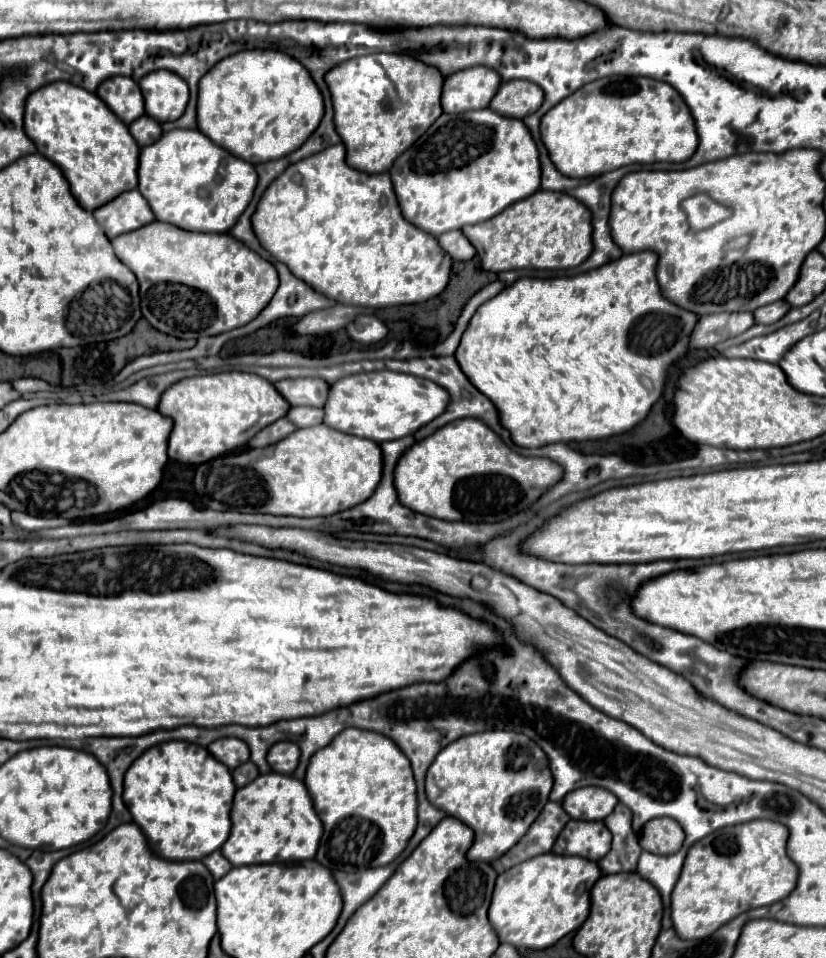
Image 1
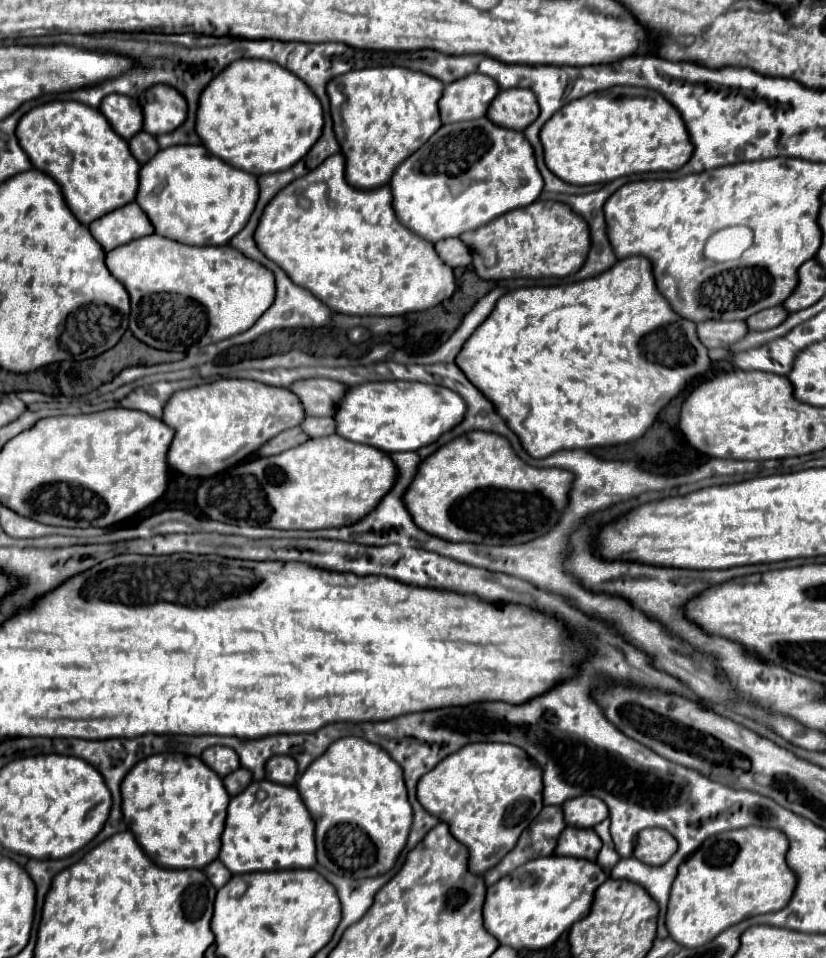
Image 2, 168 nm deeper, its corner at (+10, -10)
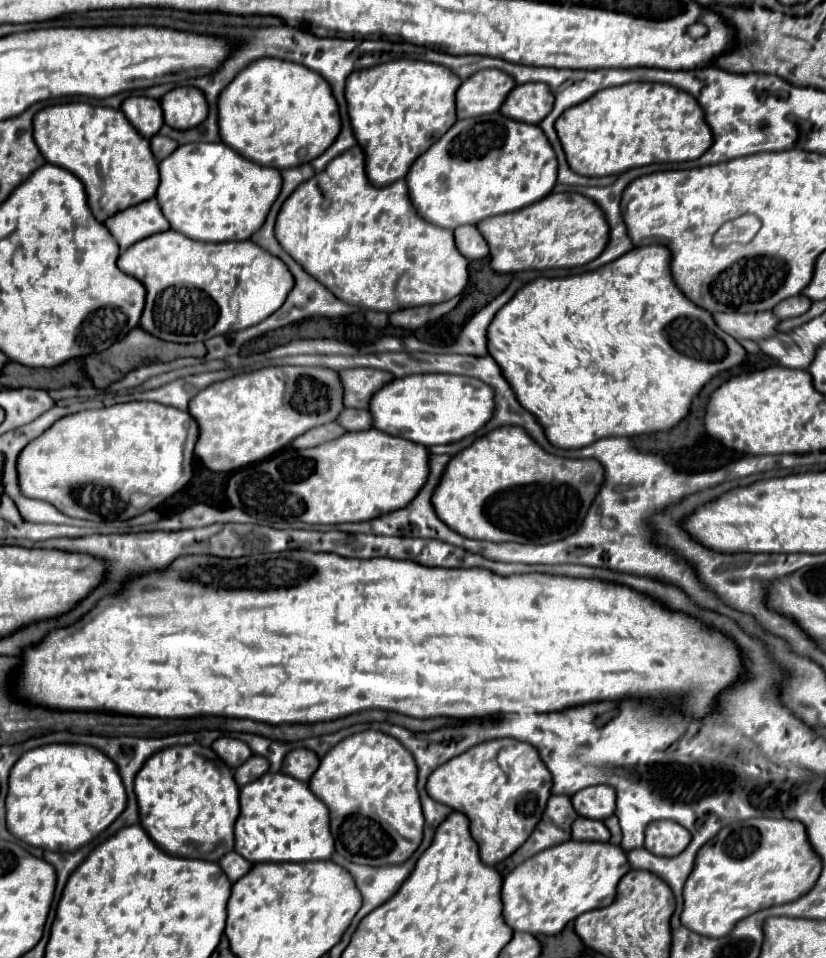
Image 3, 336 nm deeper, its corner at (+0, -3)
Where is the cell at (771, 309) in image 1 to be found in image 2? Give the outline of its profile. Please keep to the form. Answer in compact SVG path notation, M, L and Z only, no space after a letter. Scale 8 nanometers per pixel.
M774 306L768 310L762 310L760 314L752 314L752 318L748 318L748 328L750 330L768 330L768 328L776 328L778 324L782 324L786 320L788 312L782 306Z

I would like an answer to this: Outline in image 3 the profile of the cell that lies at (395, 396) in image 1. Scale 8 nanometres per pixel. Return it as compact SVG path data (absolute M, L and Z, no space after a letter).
M410 375L394 379L376 391L370 401L370 411L374 415L374 427L384 433L402 435L404 439L426 447L448 445L476 433L492 419L494 389L480 379L466 375Z

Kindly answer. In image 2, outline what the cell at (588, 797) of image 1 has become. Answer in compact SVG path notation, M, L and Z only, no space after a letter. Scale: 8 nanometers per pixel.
M578 796L562 804L564 822L574 828L594 828L608 818L608 806L596 796Z

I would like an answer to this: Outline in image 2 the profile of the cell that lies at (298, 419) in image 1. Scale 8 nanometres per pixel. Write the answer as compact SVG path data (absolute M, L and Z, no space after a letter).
M304 418L300 428L304 430L304 434L308 434L310 438L318 438L318 436L330 436L334 434L334 422L332 418Z

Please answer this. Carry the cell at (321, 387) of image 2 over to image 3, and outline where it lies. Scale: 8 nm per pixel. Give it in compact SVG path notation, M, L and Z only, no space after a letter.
M346 369L340 371L342 383L346 383L346 407L368 409L374 391L394 379L392 373L380 369Z

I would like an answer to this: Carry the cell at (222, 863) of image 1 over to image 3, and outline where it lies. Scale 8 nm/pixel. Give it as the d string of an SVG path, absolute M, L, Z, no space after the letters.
M230 851L230 853L226 853L220 861L218 861L218 865L222 867L222 871L226 871L226 875L228 875L228 879L234 883L234 881L238 881L242 875L246 875L248 871L250 871L250 867L252 867L252 863L250 861L246 861L242 855L238 855L236 851Z

